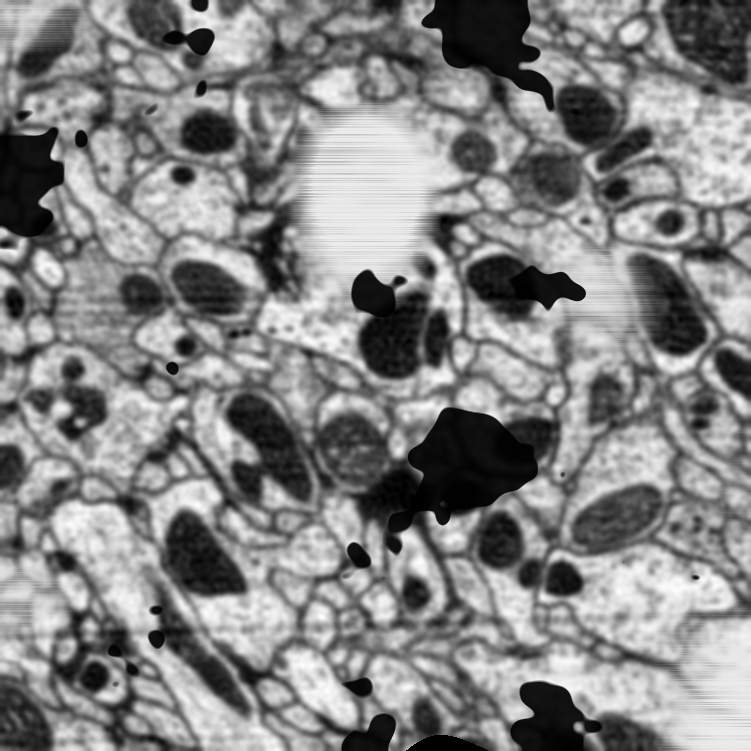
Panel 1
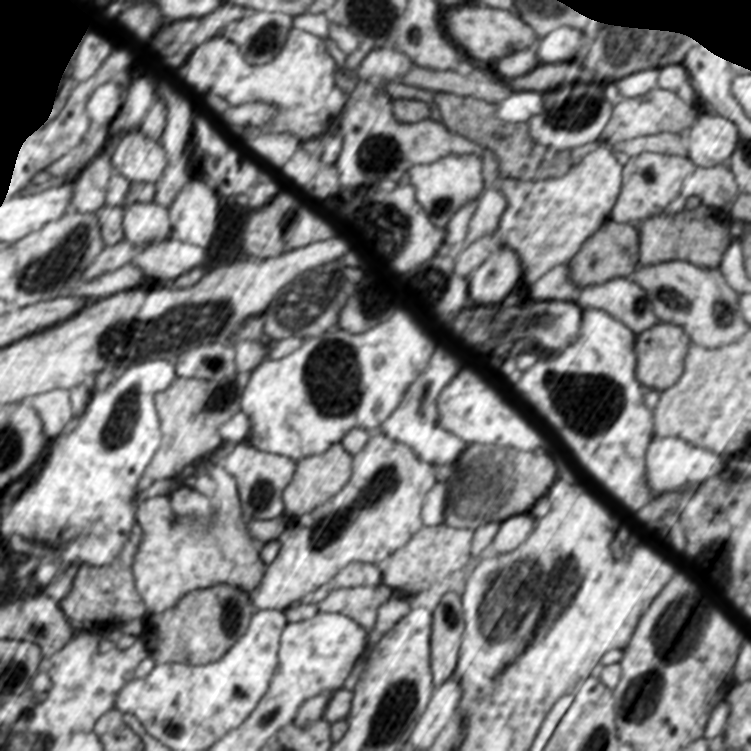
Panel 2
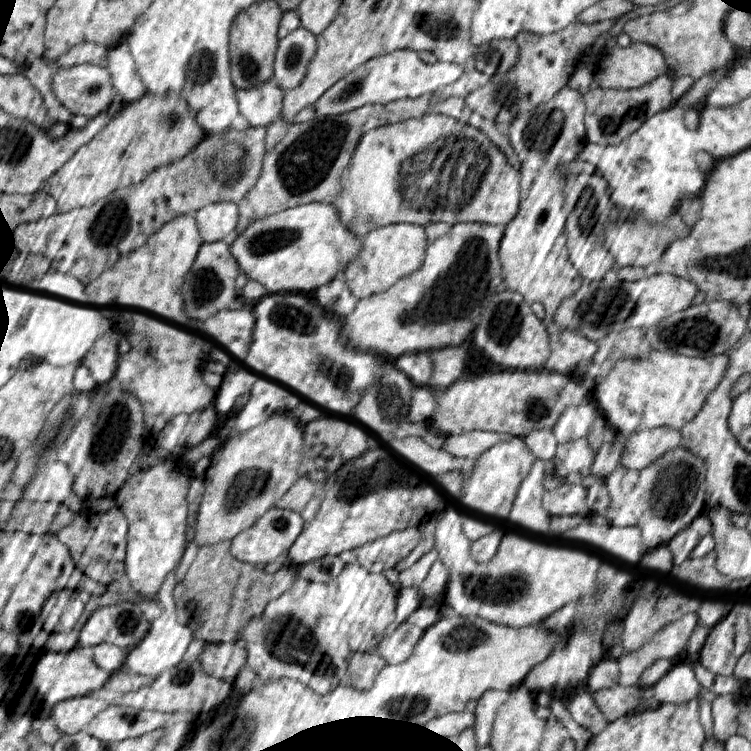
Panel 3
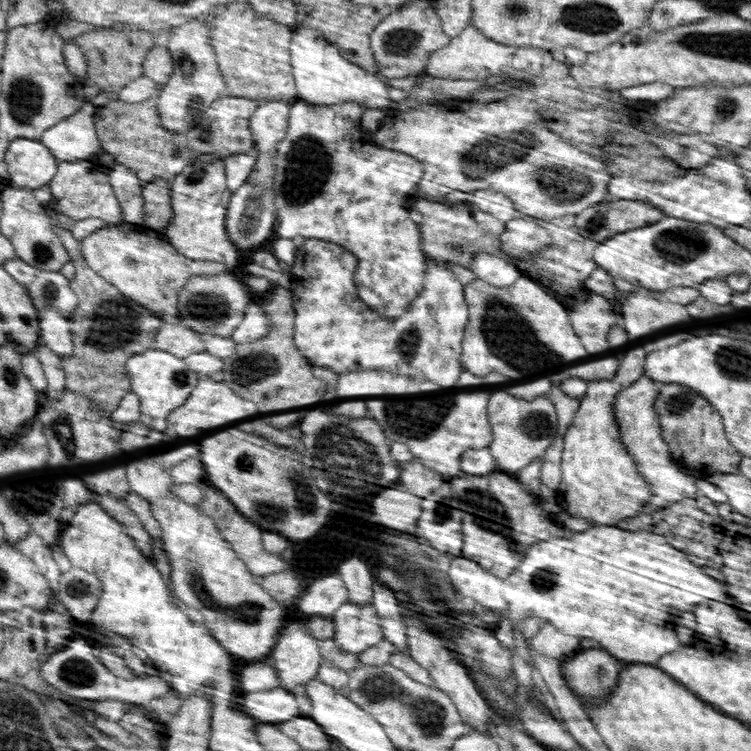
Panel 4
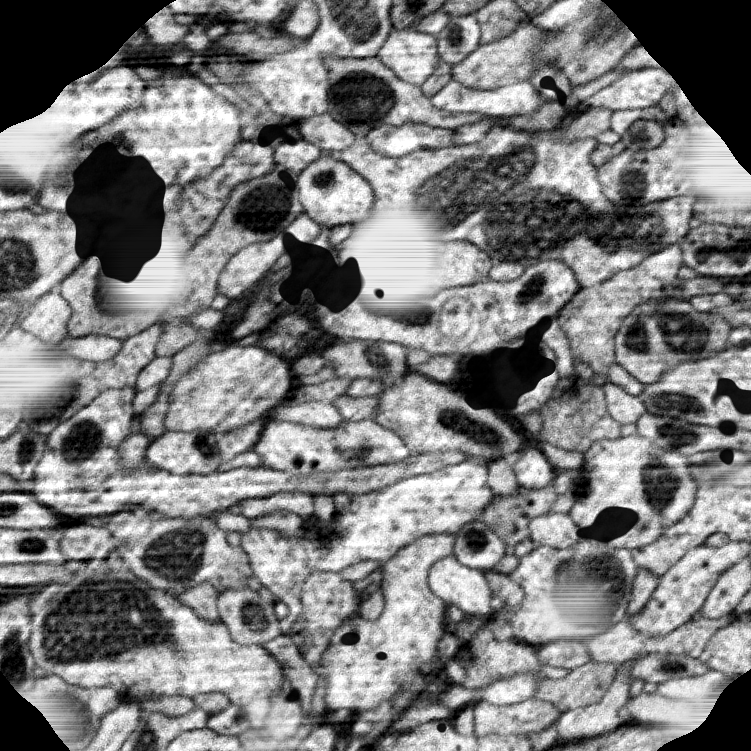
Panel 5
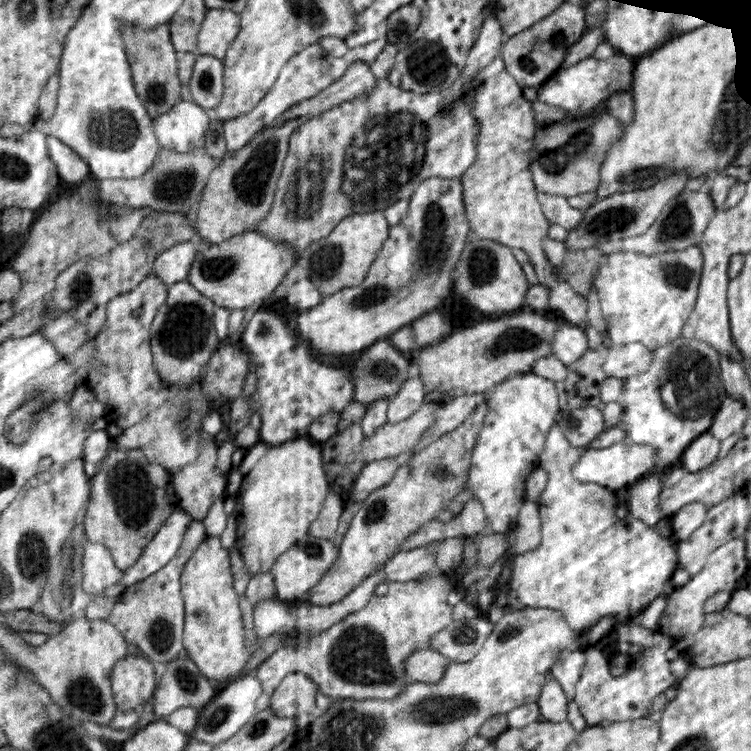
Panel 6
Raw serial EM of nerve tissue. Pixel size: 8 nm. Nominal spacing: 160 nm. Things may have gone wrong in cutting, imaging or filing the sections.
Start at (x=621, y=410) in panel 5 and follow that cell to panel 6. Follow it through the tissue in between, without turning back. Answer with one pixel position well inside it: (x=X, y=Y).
(x=558, y=209)

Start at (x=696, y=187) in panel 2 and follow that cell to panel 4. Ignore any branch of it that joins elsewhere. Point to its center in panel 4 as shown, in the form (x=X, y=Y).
(x=74, y=140)

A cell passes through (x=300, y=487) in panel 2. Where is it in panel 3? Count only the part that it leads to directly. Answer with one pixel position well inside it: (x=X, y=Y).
(x=386, y=254)

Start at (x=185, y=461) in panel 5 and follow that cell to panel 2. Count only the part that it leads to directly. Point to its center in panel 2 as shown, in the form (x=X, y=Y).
(x=441, y=189)

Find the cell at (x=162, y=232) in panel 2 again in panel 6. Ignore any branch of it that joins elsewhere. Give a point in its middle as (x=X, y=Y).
(x=570, y=341)

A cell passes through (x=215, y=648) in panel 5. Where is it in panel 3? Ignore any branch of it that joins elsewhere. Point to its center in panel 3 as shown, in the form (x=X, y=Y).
(x=456, y=659)

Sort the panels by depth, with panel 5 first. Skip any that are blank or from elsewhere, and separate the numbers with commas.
5, 6, 3, 1, 4, 2

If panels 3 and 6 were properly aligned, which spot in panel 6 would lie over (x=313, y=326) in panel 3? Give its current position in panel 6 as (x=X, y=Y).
(x=305, y=329)

